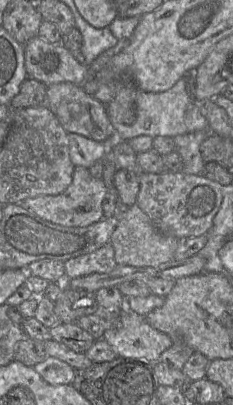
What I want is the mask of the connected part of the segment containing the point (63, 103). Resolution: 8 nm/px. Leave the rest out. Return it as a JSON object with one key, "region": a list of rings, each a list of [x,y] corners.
{"region":[[[69,82],[47,86],[45,106],[56,116],[68,133],[76,133],[95,141],[107,143],[114,137],[114,127],[108,117],[106,105],[85,93],[80,85]]]}

